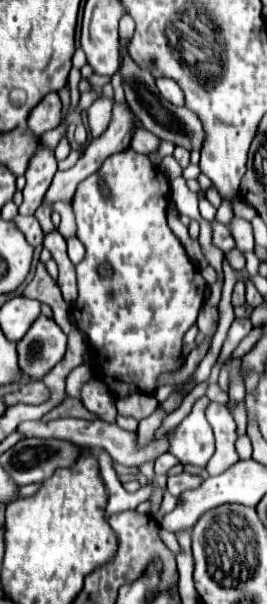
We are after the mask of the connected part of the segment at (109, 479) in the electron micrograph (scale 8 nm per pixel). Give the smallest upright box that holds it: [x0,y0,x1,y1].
[98,451,168,519]

